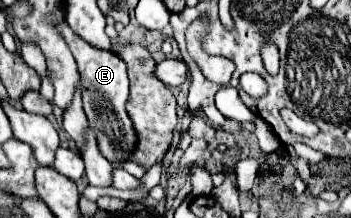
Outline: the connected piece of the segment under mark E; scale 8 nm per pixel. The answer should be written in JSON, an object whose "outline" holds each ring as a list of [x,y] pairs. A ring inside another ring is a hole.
{"outline":[[[48,16],[46,20],[54,24],[62,36],[66,36],[66,44],[78,64],[82,104],[84,104],[88,124],[92,126],[92,130],[96,130],[96,142],[100,154],[112,164],[126,162],[132,156],[132,150],[136,148],[136,130],[132,130],[132,120],[128,118],[126,112],[130,90],[128,90],[128,74],[126,74],[124,60],[120,60],[110,50],[98,50],[90,46],[88,42],[78,38],[66,22],[56,22],[52,16]]]}

